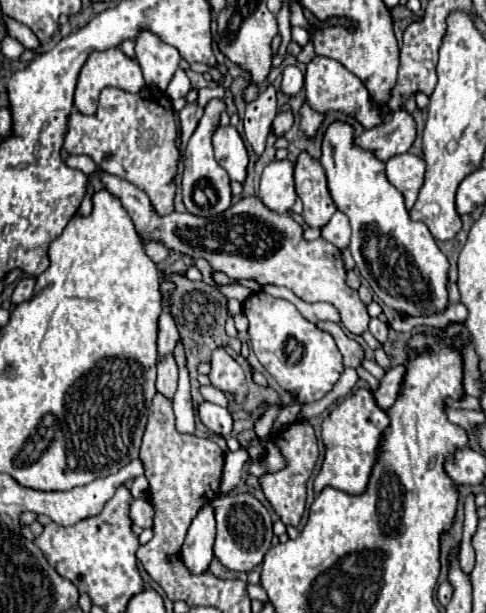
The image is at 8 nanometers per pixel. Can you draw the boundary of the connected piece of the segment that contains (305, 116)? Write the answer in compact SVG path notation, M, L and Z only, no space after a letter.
M306 102L302 104L302 108L300 108L298 114L300 114L300 132L304 134L304 138L314 140L316 134L318 134L318 130L324 124L324 114L314 112Z

